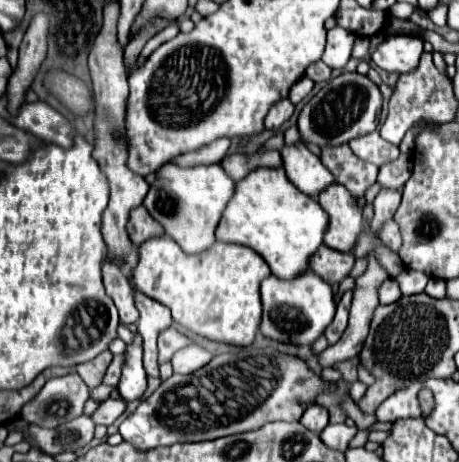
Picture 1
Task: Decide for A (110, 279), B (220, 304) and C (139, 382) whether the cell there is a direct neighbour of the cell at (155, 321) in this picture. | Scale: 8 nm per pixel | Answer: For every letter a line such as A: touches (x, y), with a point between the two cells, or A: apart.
A: touches (135, 306)
B: touches (156, 300)
C: touches (142, 351)

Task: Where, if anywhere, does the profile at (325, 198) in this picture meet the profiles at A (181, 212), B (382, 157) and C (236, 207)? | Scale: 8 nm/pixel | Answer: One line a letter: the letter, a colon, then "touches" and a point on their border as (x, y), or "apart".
A: apart
B: apart
C: touches (327, 216)

